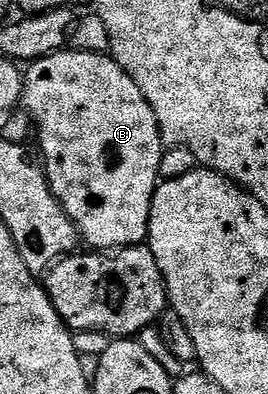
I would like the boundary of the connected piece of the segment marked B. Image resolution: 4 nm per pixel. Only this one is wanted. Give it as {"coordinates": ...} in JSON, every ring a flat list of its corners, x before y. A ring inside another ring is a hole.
{"coordinates":[[70,48,58,50,56,54,45,56,41,60,30,63,26,67,23,76,22,105,27,106,29,113,35,117,35,126,39,129,39,146,43,149,42,165,47,172,47,183,53,192,55,199,63,205,63,211,73,220,75,227,79,229,79,237,84,243,88,242,90,249,95,252,114,252,123,249,124,246,137,246,147,242,147,229,151,219,151,205,155,188,159,185,159,165,164,152,163,137,157,124,157,116,153,116,153,108,149,108,149,100,141,96,141,88,133,84,130,76,115,63,114,58,107,54,90,54,89,52,77,52]]}

